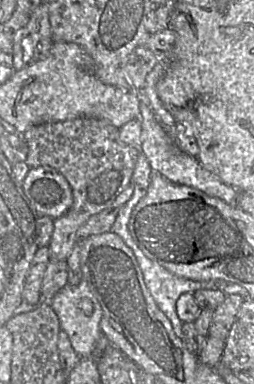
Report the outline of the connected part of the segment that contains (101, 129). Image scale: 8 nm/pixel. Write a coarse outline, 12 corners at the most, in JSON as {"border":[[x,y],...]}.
{"border":[[93,117],[22,133],[30,168],[68,181],[48,246],[66,261],[79,228],[131,182],[140,151]]}

